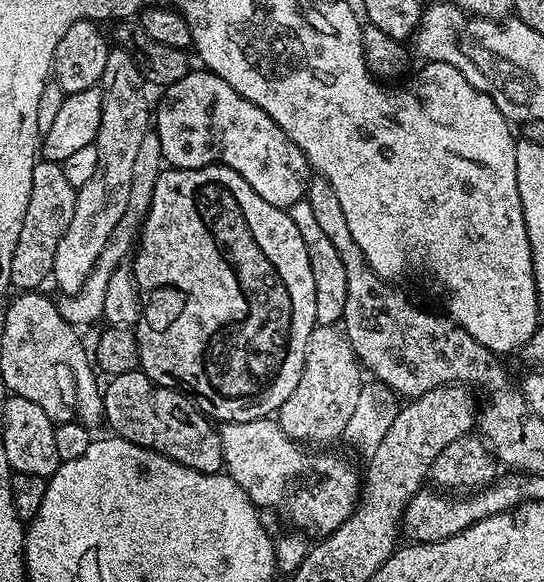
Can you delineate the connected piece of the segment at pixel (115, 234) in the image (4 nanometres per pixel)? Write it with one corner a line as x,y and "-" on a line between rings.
151,131
144,135
140,143
140,151
136,154
136,164
132,167
132,191
128,191
128,207
124,207
124,215
120,215
120,223
112,227
112,235
108,235
108,243
104,243
104,251
100,251
100,259
92,267
84,287
80,287
78,293
67,293
57,298
56,304
60,315
75,327
90,325
93,321
101,322
103,320
102,312
104,311
104,291
108,288
108,279
123,264
122,261
131,256
136,242
140,236
142,222
146,218
146,212
150,210
152,203
152,191
156,191
156,179
162,173
164,162
162,159
162,148
157,132

